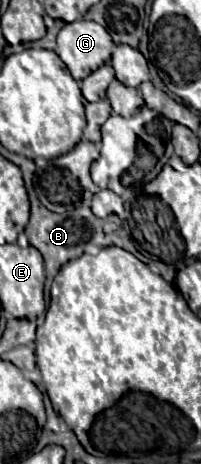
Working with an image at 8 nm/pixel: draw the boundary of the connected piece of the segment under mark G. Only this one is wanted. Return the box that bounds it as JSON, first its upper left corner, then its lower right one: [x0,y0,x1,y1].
[56,20,114,80]

